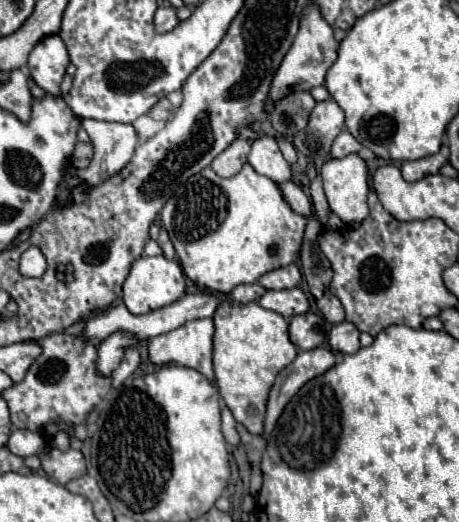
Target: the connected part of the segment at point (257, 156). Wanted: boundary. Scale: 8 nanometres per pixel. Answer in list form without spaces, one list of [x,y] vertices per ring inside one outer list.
[[[262,136],[262,138],[252,142],[248,162],[252,164],[252,168],[258,174],[268,176],[276,184],[292,180],[290,164],[284,160],[284,156],[282,156],[282,152],[280,152],[280,148],[272,136]]]

